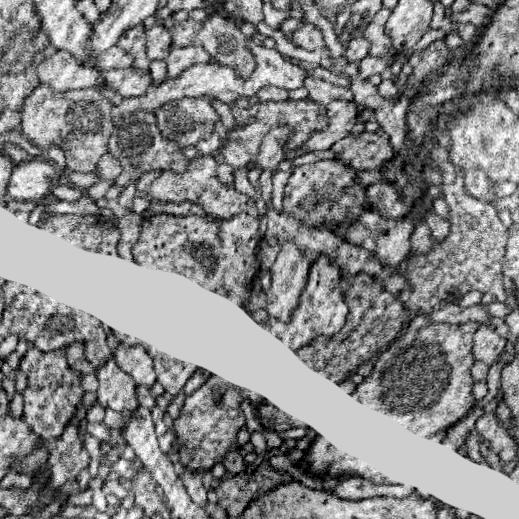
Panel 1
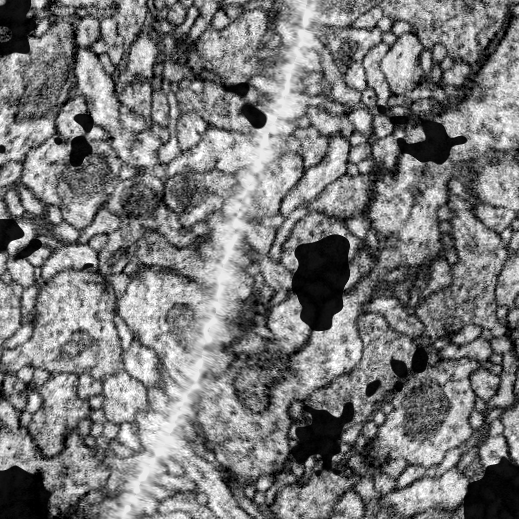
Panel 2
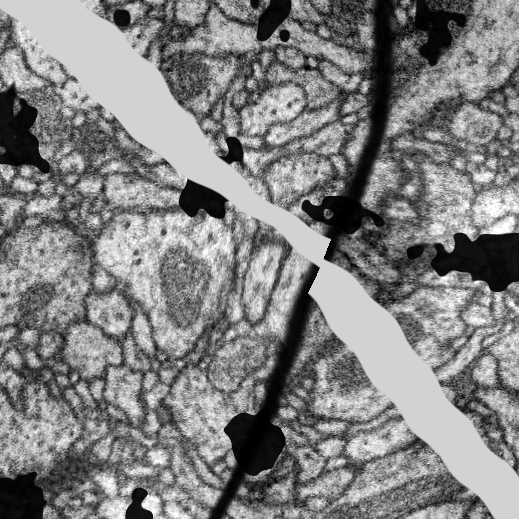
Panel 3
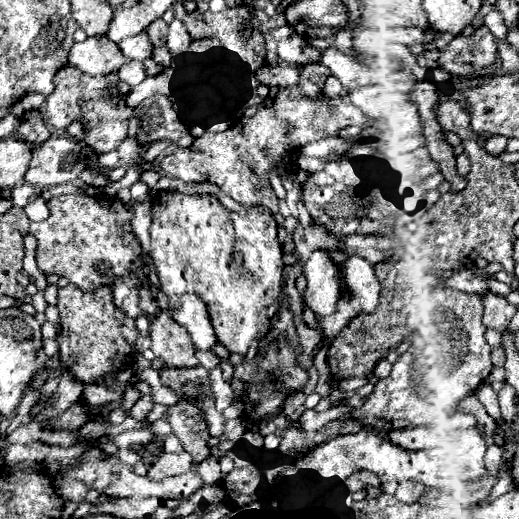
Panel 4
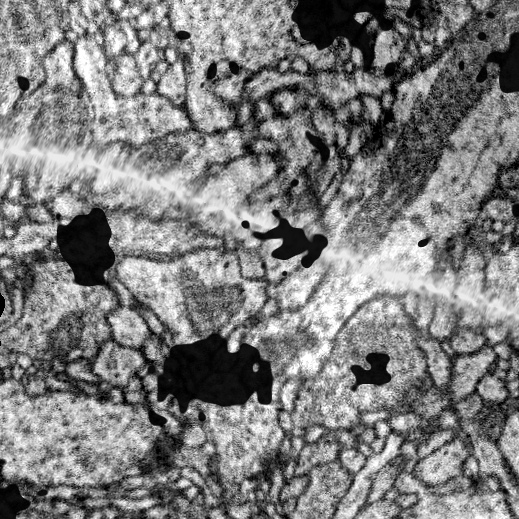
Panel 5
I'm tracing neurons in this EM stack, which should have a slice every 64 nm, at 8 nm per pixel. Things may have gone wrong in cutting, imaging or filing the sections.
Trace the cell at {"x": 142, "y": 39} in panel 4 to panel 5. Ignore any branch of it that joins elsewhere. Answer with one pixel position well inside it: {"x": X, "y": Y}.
{"x": 125, "y": 77}

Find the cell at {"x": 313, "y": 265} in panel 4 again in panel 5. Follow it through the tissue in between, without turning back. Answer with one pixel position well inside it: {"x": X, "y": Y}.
{"x": 295, "y": 290}

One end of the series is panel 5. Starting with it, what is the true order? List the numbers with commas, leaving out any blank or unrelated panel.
5, 3, 2, 1, 4

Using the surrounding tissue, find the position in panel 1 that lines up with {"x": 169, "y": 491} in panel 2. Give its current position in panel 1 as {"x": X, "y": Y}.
{"x": 139, "y": 495}

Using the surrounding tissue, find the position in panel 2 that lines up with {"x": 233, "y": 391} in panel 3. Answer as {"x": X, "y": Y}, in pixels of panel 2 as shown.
{"x": 265, "y": 414}

